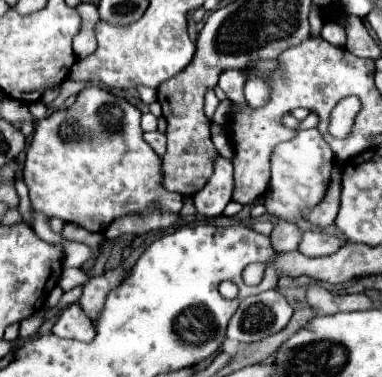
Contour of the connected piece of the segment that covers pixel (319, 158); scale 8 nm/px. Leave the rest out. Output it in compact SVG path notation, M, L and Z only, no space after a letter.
M316 128L298 132L292 140L276 146L272 154L272 180L266 192L266 210L282 220L296 222L302 218L302 208L316 206L326 194L334 154Z

